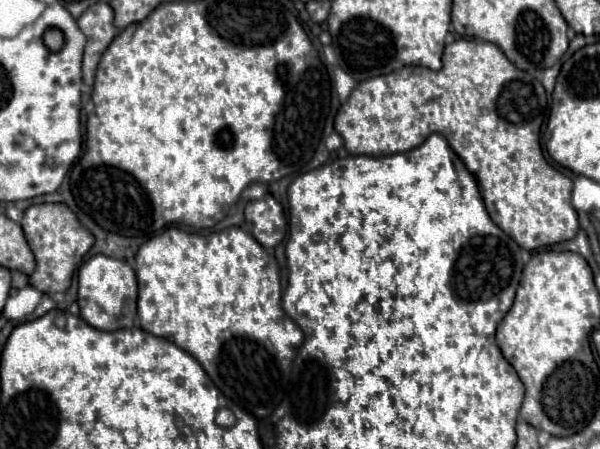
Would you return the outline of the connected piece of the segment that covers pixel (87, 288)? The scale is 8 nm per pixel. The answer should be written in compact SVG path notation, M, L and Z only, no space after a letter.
M93 255L89 261L85 261L79 267L79 307L81 317L97 329L103 327L117 327L119 323L125 323L127 317L133 317L135 309L135 297L137 297L137 277L135 271L127 261L107 257L107 255Z

